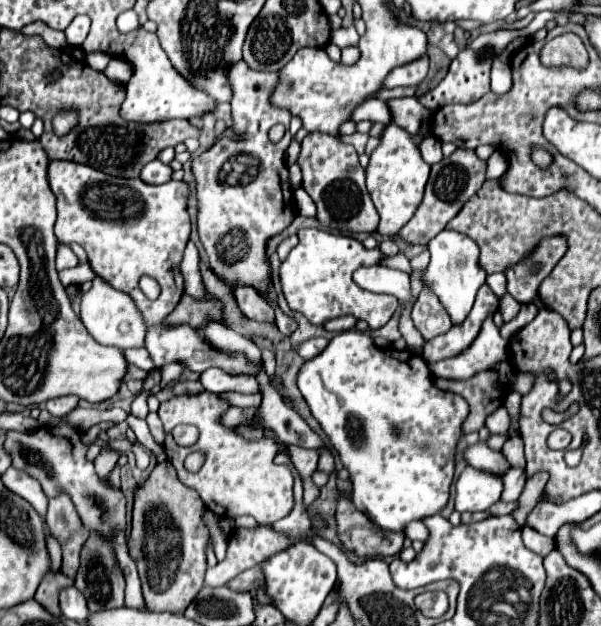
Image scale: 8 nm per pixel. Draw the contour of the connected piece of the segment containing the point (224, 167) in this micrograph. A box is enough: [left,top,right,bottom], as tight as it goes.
[192,61,296,293]

